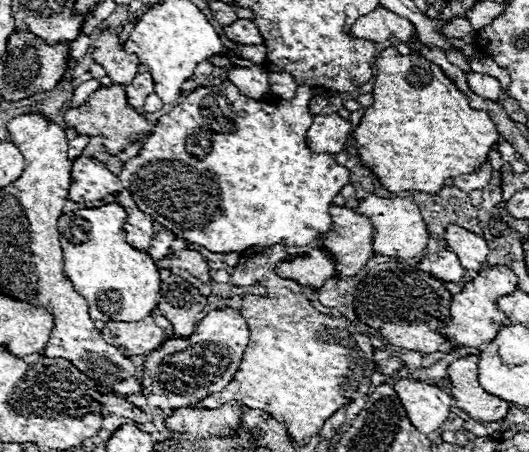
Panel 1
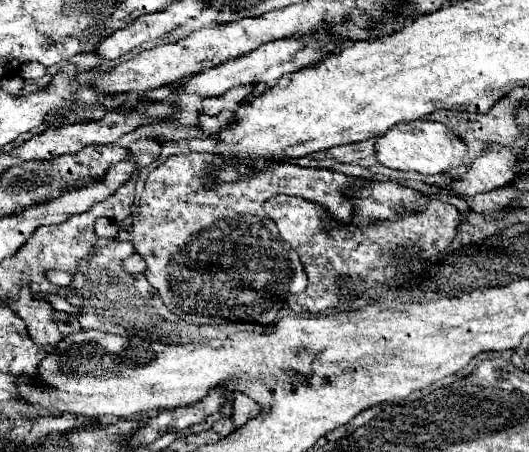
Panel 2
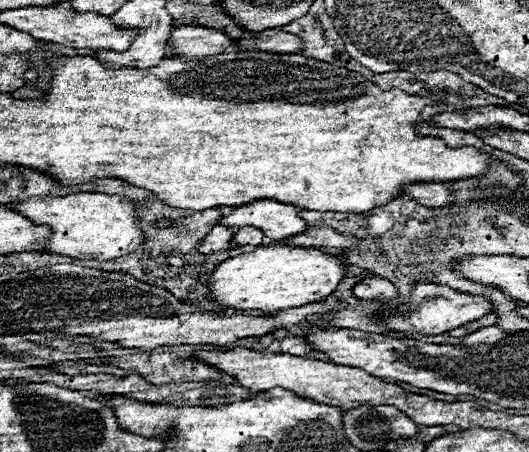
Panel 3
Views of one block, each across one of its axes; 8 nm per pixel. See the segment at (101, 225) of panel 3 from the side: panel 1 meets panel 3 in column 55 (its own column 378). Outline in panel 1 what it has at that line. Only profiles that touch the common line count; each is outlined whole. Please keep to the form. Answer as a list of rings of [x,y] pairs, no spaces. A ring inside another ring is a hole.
[[[370,194],[368,198],[360,200],[360,204],[356,206],[356,212],[370,218],[370,222],[374,224],[376,228],[374,250],[382,256],[394,256],[394,258],[406,258],[406,260],[416,258],[418,254],[422,254],[422,250],[430,240],[430,234],[426,230],[426,224],[422,220],[418,206],[408,198],[378,198]]]

